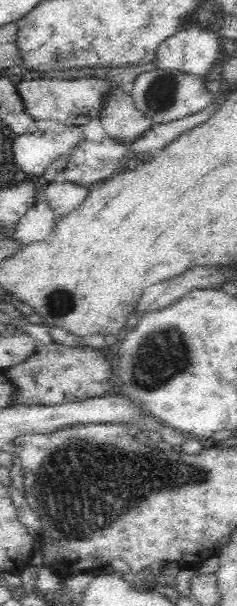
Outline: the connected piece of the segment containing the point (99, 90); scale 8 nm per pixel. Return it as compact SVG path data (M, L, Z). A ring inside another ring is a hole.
M27 77L16 84L18 94L23 98L26 110L34 120L52 120L73 125L86 125L94 119L99 119L105 111L107 98L118 89L126 91L127 88L117 85L116 81L98 79L98 77L80 77L80 79L32 79Z

